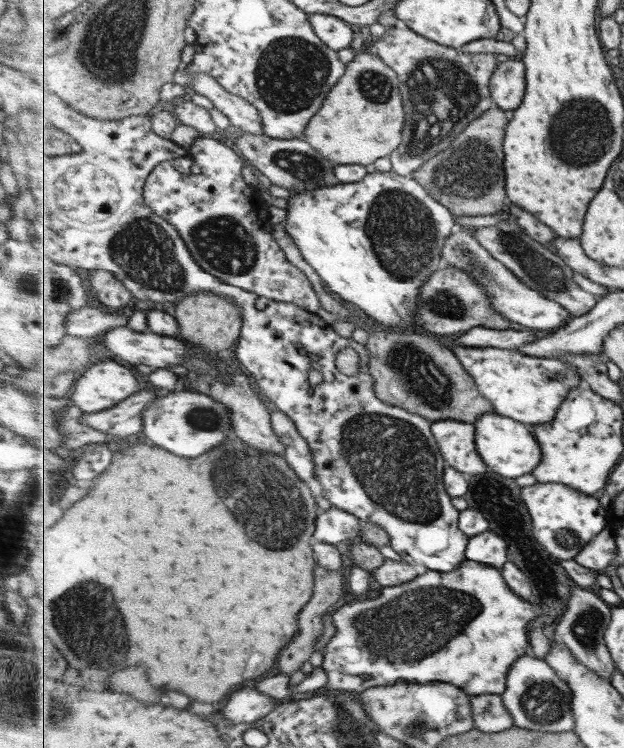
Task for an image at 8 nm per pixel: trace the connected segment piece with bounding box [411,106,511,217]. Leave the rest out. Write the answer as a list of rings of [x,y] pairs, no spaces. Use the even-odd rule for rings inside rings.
[[[493,106],[480,118],[483,120],[477,118],[470,122],[447,150],[433,156],[411,174],[411,179],[427,188],[429,196],[451,209],[456,217],[499,214],[506,212],[505,206],[511,202],[507,200],[509,196],[505,192],[505,184],[499,184],[505,182],[503,138],[511,120],[510,112]]]

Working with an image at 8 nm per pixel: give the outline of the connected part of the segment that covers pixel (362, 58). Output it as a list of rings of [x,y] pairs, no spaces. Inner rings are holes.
[[[366,49],[347,64],[343,77],[325,99],[321,110],[309,121],[304,132],[305,140],[314,146],[325,158],[335,164],[361,163],[363,166],[374,164],[379,158],[393,155],[403,144],[406,112],[404,98],[401,98],[397,72],[391,70],[380,55]]]

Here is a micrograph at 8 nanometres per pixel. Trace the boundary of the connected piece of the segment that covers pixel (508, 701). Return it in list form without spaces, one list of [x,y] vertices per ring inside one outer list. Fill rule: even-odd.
[[[530,645],[527,652],[508,674],[508,688],[503,694],[503,704],[513,717],[513,725],[518,728],[541,732],[567,732],[575,728],[573,714],[573,691],[559,675],[545,663],[545,660],[533,654]]]

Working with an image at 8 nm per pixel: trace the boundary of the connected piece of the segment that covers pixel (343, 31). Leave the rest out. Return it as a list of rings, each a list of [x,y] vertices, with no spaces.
[[[317,13],[310,15],[310,19],[313,30],[329,49],[339,51],[351,46],[355,32],[353,32],[351,25],[341,17]]]

